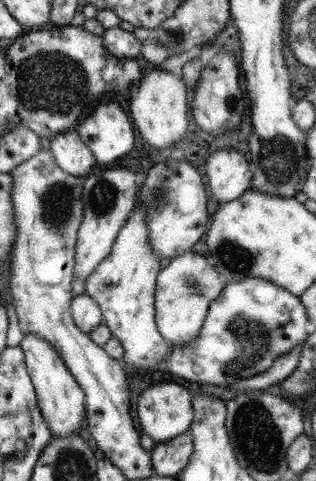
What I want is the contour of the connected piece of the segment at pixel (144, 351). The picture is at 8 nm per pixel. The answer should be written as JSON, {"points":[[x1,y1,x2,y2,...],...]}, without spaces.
{"points":[[136,206,130,210,123,227,118,231,112,250,102,258,100,264,90,272,84,284,84,294,99,306,101,316,110,335,122,344,120,359,123,371,127,368,156,369,170,354,171,343,158,332,154,319,154,287,160,269,158,256,148,244,149,230,145,213]]}

